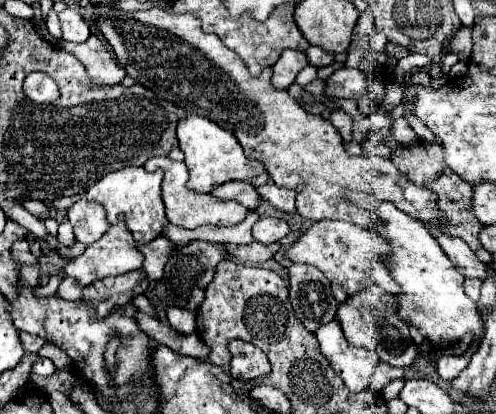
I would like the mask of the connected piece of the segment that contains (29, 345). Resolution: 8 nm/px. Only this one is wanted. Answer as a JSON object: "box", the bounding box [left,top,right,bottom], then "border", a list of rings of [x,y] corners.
{"box":[20,333,46,353],"border":[[[20,333],[20,339],[22,339],[22,347],[26,353],[38,353],[46,343],[42,337],[30,335],[30,333]]]}

